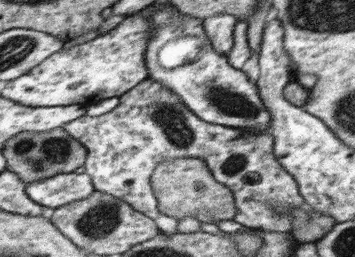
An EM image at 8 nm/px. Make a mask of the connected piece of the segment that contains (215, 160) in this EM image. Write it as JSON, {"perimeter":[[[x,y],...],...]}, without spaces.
{"perimeter":[[[148,77],[119,98],[118,105],[112,111],[99,116],[86,114],[82,118],[75,119],[70,125],[62,127],[68,131],[68,135],[72,135],[72,139],[76,139],[78,143],[82,143],[87,148],[87,161],[83,166],[86,174],[91,176],[96,190],[117,196],[117,199],[130,204],[136,211],[151,216],[158,224],[159,233],[168,236],[176,234],[178,220],[164,215],[159,210],[155,191],[152,190],[152,176],[156,167],[164,159],[198,157],[210,168],[216,180],[234,192],[235,204],[238,208],[235,221],[246,228],[254,228],[255,230],[291,231],[292,215],[288,213],[288,210],[306,205],[303,196],[299,193],[298,181],[276,159],[275,139],[270,133],[256,137],[248,131],[248,128],[233,128],[208,123],[200,119],[195,112],[190,111],[178,95],[174,95],[162,83]]]}

